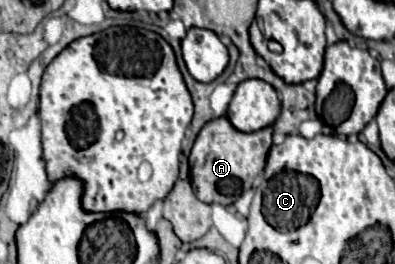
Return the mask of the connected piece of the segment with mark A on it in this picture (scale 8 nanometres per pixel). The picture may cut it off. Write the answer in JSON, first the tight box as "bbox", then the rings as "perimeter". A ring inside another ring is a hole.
{"bbox":[190,116,272,204],"perimeter":[[[226,116],[214,118],[200,130],[190,154],[190,178],[196,196],[202,202],[232,204],[244,190],[252,188],[254,178],[264,170],[268,150],[272,146],[272,128],[262,128],[252,134],[238,132]]]}

